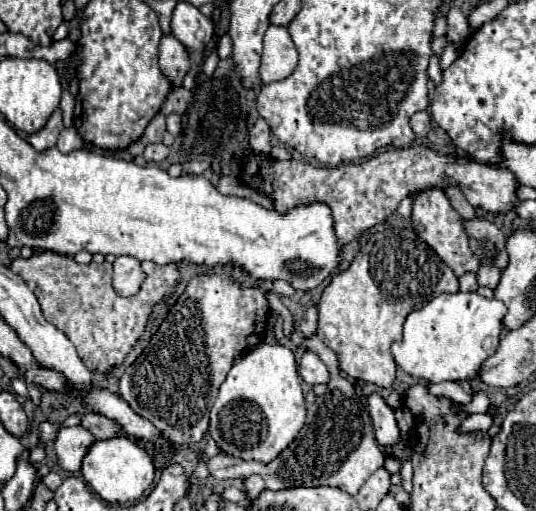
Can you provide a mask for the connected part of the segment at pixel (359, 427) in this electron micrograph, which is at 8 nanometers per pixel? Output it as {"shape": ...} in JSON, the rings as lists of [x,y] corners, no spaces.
{"shape":[[[302,338],[302,346],[316,352],[330,368],[330,382],[326,394],[318,396],[314,404],[308,406],[308,418],[296,440],[268,466],[262,466],[260,462],[238,462],[238,458],[226,458],[226,454],[216,454],[212,458],[206,458],[204,452],[200,452],[200,460],[206,462],[208,472],[212,478],[228,480],[228,478],[240,478],[246,480],[252,474],[258,474],[264,478],[268,490],[288,490],[292,486],[336,486],[348,494],[358,494],[360,486],[366,482],[366,478],[382,468],[384,454],[374,438],[372,418],[362,404],[362,400],[356,396],[354,386],[340,378],[340,368],[336,362],[334,352],[318,338]]]}

